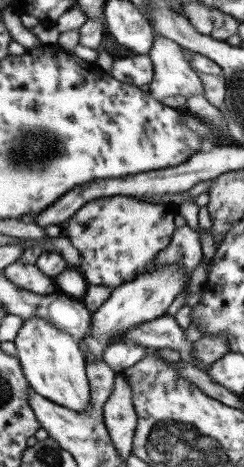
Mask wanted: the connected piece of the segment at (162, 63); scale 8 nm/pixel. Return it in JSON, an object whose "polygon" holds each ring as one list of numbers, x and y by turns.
{"polygon":[[162,36,157,37,146,55,152,66,148,91,157,101,174,95,185,99,197,94,203,95,202,83,183,58,177,43]]}

